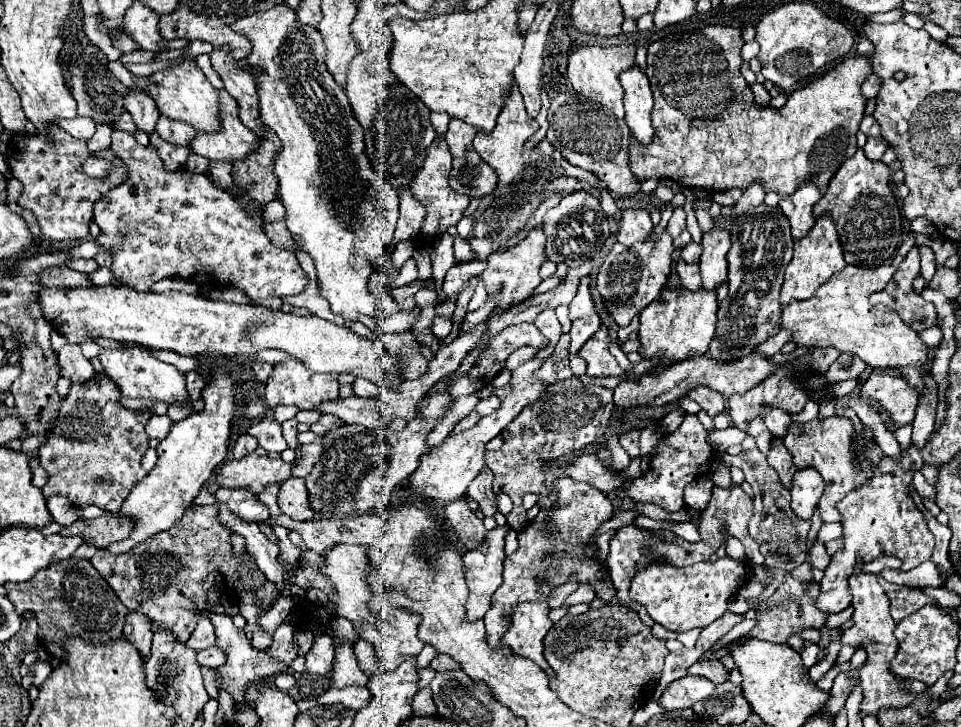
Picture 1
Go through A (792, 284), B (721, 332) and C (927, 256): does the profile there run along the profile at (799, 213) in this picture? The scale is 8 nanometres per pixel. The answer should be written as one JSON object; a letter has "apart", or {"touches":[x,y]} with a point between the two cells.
{"A":{"touches":[807,234]},"B":{"touches":[788,223]},"C":"apart"}

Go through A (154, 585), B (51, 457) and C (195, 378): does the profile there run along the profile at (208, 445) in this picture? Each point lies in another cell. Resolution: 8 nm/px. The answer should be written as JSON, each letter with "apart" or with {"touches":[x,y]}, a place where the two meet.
{"A":{"touches":[149,536]},"B":{"touches":[129,492]},"C":{"touches":[203,388]}}

